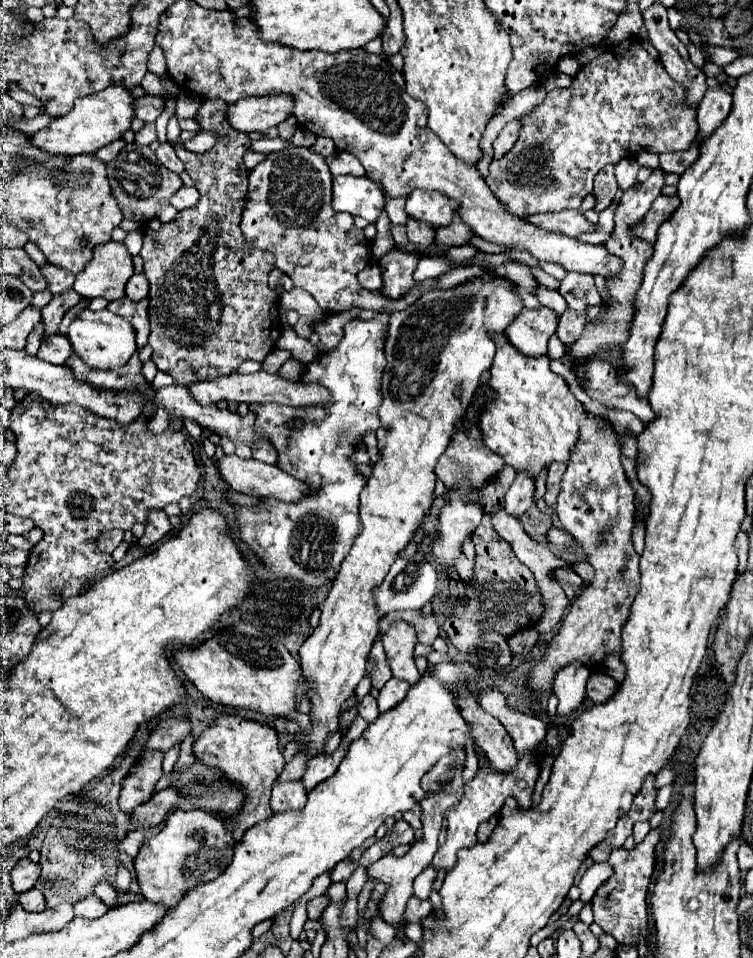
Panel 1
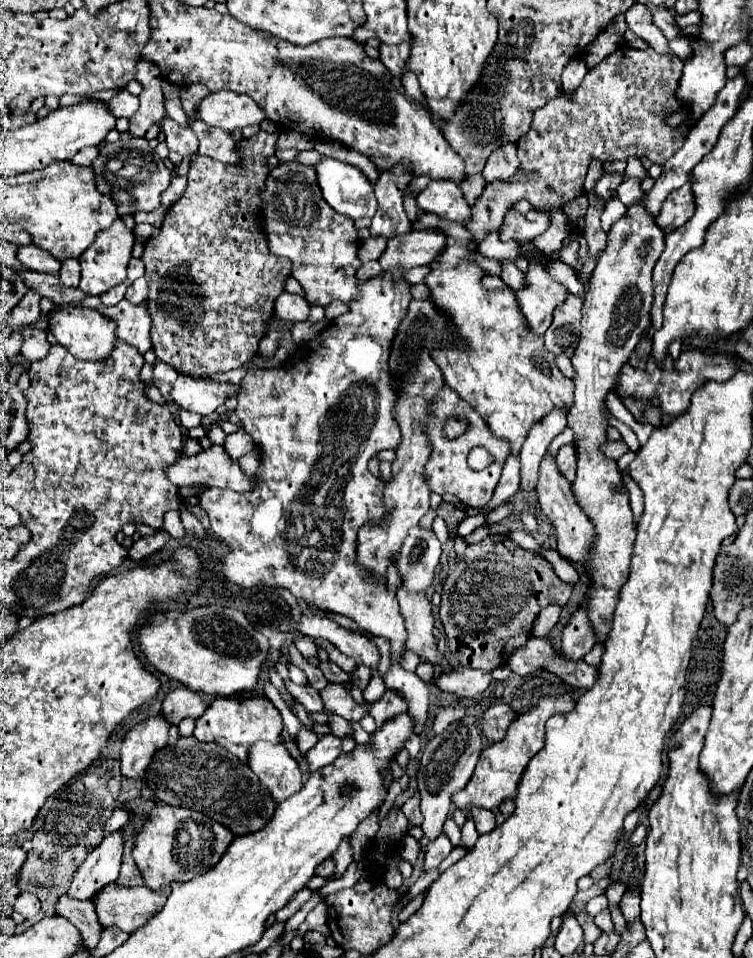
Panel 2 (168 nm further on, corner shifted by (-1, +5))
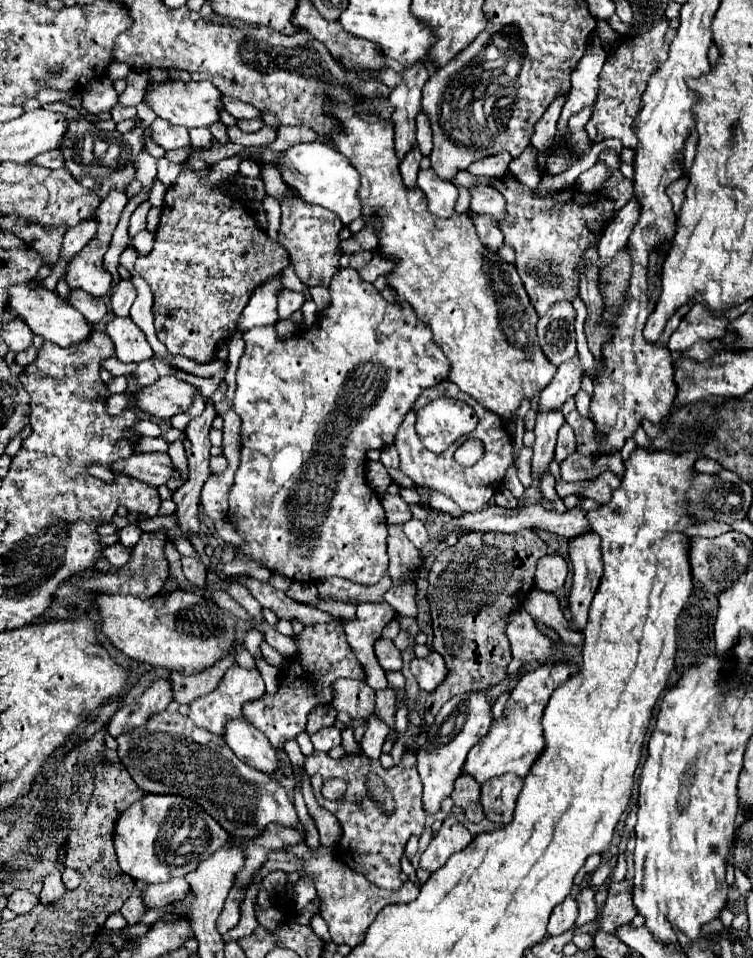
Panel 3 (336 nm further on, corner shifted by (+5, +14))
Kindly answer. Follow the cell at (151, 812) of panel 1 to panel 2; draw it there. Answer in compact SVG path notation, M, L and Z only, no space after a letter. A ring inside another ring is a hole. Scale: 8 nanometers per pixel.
M117 829L87 855L79 865L75 879L67 891L73 899L91 899L103 885L119 877L119 863L123 855L123 831Z

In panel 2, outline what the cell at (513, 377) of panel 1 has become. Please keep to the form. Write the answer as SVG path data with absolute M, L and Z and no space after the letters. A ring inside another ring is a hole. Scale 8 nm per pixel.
M431 213L423 215L413 229L437 227L447 235L447 249L439 255L425 283L431 289L431 299L437 307L443 307L447 315L459 327L459 333L469 341L469 353L457 351L431 351L431 357L441 367L445 383L457 391L457 395L469 403L489 425L495 437L505 439L511 447L511 455L519 455L523 439L547 411L563 407L571 409L573 381L567 379L551 361L553 355L543 347L543 335L533 335L519 311L515 291L501 289L489 291L481 287L479 279L485 275L481 267L469 261L467 241L471 233L465 225L439 219Z

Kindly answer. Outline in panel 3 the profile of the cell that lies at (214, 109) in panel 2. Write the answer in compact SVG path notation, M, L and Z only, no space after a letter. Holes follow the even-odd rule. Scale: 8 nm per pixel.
M167 80L167 82L161 82L161 84L149 82L147 88L145 88L143 100L151 106L151 110L159 118L165 118L171 124L193 128L193 126L211 126L211 124L219 122L221 92L211 82L207 82L207 80L203 80L203 82Z

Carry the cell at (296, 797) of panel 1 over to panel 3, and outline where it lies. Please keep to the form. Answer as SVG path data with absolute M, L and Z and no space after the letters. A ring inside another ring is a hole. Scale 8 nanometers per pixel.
M233 718L233 722L227 722L223 740L237 754L237 758L251 768L261 770L265 774L273 774L277 770L277 750L273 750L265 734L247 720Z

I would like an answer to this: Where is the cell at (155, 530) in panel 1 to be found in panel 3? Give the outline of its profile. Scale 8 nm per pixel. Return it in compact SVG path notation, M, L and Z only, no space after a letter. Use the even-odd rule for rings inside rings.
M111 544L111 546L105 546L105 548L103 548L103 556L109 560L111 566L121 568L123 564L129 562L131 552L129 552L127 548L123 548L121 544Z

